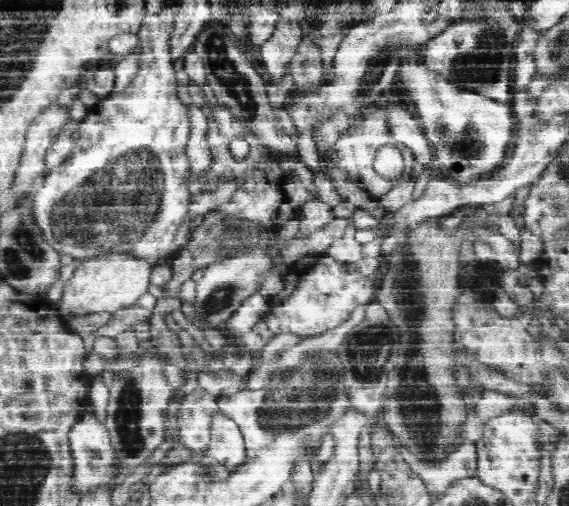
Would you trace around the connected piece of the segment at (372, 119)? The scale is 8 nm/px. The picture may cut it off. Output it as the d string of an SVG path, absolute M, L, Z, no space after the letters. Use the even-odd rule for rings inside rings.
M380 106L376 111L374 111L370 116L366 117L362 128L358 130L350 130L348 136L344 138L339 138L338 141L333 146L333 152L330 154L325 154L325 157L332 164L337 165L342 171L347 174L350 181L357 184L357 186L363 189L370 197L376 199L378 196L385 194L394 186L398 184L408 182L411 180L411 172L414 166L415 157L413 150L406 147L405 145L398 146L398 142L390 138L390 110L387 107ZM383 145L392 145L398 149L403 155L403 162L405 163L404 171L397 178L390 179L387 177L382 177L376 173L374 169L374 162L376 162L377 149Z

